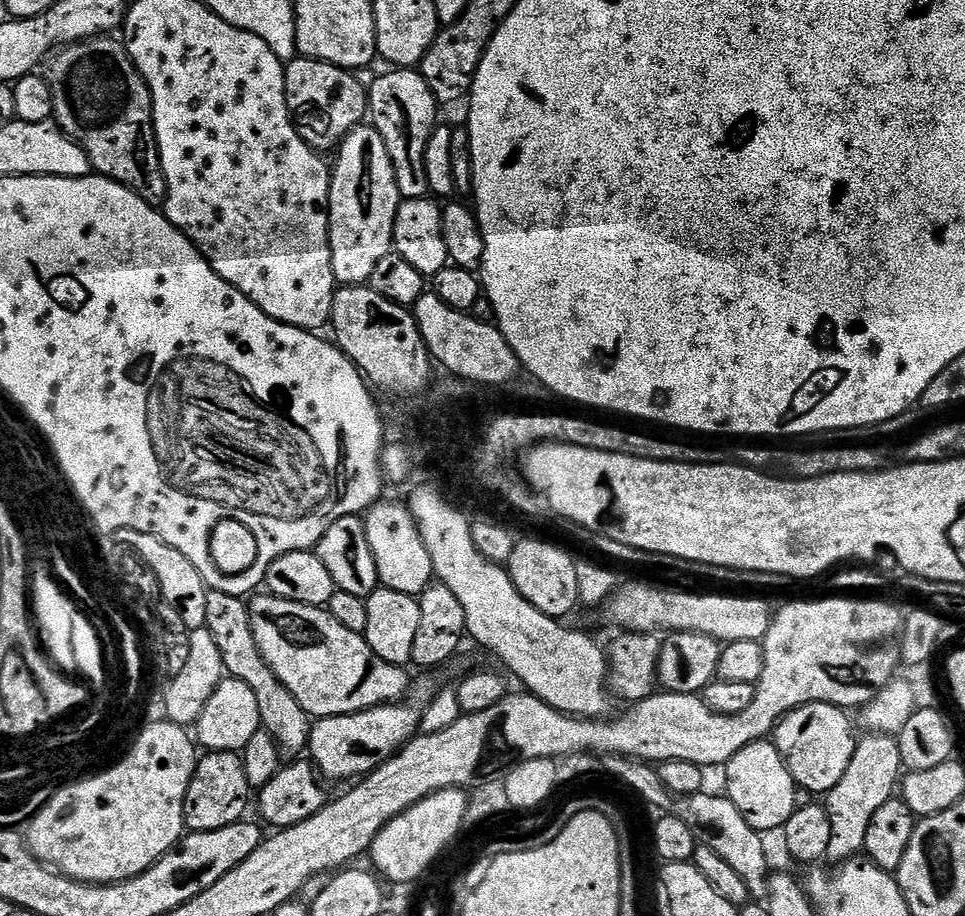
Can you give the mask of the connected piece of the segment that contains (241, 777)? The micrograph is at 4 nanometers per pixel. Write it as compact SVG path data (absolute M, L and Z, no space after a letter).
M205 751L196 761L184 803L184 826L188 832L222 830L222 826L239 824L245 819L250 789L243 759L234 752Z

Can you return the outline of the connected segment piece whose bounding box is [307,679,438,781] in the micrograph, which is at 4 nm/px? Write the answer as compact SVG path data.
M417 679L411 685L410 696L416 699L420 706L406 704L407 702L389 703L362 712L317 719L311 725L307 747L315 767L321 773L328 772L332 780L355 781L357 778L367 776L377 766L396 755L413 736L419 733L420 720L425 711L421 706L431 703L437 691L438 684L434 681Z

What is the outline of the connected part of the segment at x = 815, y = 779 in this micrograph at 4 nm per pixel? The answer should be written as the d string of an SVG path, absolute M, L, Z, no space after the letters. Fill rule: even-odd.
M807 704L795 708L781 718L774 733L776 749L782 754L797 789L826 794L842 782L842 774L850 767L850 758L858 739L852 733L852 720L843 708L832 704Z

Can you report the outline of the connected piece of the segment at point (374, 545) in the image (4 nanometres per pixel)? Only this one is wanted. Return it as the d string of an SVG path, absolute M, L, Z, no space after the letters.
M384 503L373 504L363 517L366 542L370 542L380 584L390 590L398 590L398 594L419 597L434 580L430 550L426 550L426 542L411 511L405 505L403 508L400 504Z

